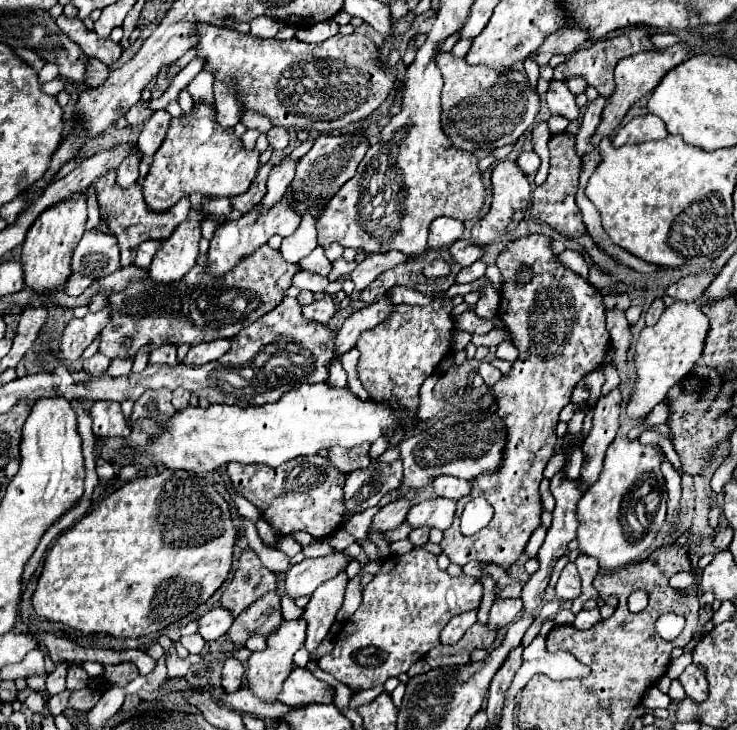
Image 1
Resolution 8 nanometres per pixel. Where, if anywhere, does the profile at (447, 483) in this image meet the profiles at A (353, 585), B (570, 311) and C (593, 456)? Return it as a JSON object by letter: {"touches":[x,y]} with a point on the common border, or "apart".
{"A":"apart","B":{"touches":[469,490]},"C":"apart"}

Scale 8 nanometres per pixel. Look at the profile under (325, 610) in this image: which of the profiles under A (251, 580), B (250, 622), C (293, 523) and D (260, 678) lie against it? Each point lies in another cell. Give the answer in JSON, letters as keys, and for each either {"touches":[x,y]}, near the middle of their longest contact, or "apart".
{"A":"apart","B":"apart","C":"apart","D":{"touches":[305,630]}}

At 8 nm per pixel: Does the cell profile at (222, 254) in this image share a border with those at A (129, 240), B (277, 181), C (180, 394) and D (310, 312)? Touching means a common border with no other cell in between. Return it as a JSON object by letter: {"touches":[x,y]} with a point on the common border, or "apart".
{"A":"apart","B":{"touches":[273,205]},"C":"apart","D":"apart"}

